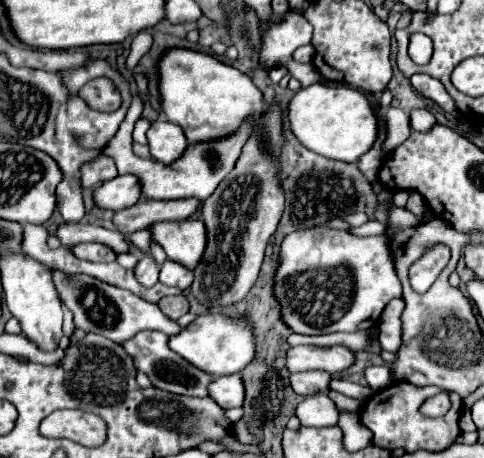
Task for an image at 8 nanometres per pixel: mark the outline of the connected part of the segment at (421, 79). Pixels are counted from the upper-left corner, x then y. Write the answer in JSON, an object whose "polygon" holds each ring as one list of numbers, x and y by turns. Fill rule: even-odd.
{"polygon":[[417,73,410,77,411,85,425,98,437,102,441,108,445,108,447,114,457,114,457,106,443,88,443,84,435,78,429,78,427,74]]}

